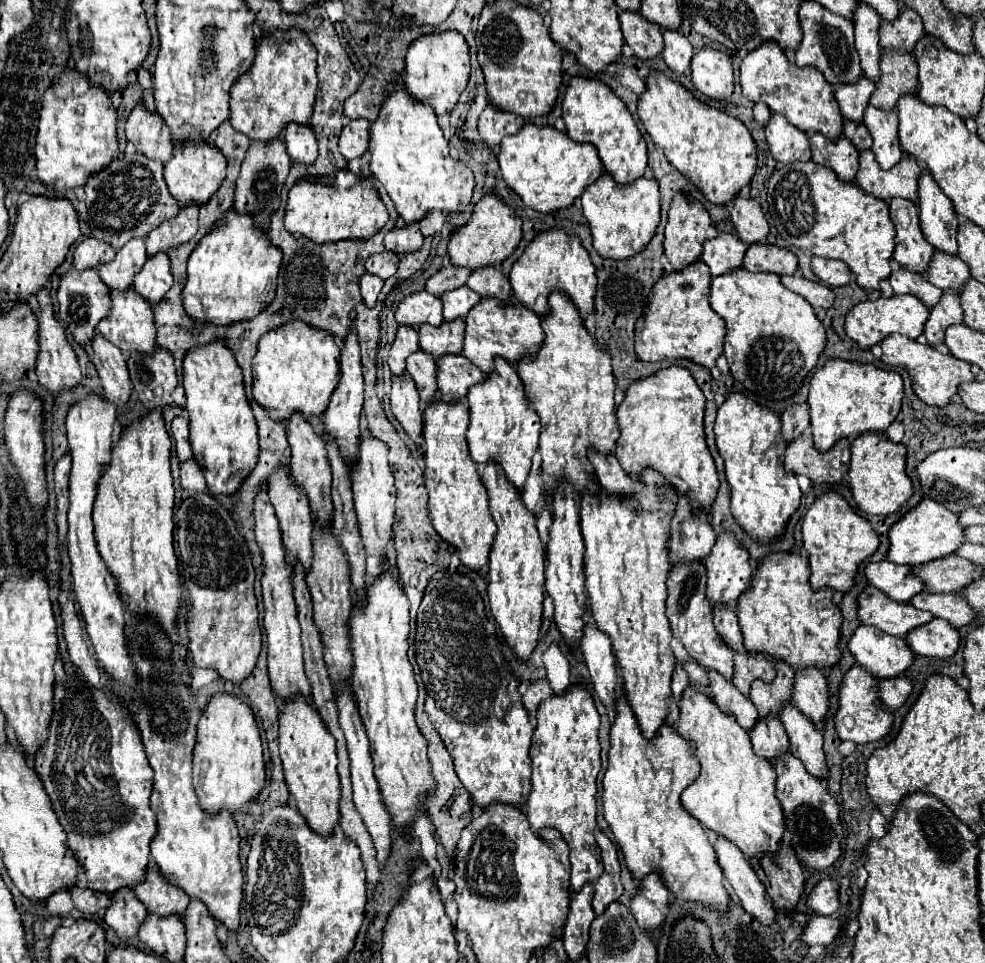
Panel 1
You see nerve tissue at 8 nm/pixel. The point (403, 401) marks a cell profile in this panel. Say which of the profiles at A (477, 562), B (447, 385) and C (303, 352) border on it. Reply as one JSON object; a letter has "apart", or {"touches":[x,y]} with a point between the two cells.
{"A":{"touches":[422,423]},"B":"apart","C":"apart"}

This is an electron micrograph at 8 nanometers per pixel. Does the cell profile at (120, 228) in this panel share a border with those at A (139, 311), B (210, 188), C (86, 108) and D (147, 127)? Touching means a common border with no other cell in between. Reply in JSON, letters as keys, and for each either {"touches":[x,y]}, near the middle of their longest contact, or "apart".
{"A":"apart","B":{"touches":[168,188]},"C":{"touches":[100,170]},"D":{"touches":[151,158]}}

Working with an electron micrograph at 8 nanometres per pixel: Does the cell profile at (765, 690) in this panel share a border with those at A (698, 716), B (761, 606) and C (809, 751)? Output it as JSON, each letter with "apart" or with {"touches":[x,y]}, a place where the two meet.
{"A":"apart","B":{"touches":[786,663]},"C":{"touches":[783,708]}}

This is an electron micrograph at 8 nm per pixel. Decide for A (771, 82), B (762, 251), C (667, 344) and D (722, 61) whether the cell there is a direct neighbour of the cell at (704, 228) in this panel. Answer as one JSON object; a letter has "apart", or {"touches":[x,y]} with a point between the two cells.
{"A":"apart","B":"apart","C":{"touches":[686,266]},"D":"apart"}

